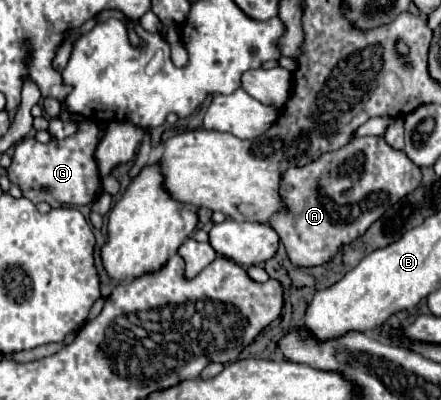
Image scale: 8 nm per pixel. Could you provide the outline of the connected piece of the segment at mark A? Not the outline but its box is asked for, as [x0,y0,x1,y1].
[270,137,422,267]

